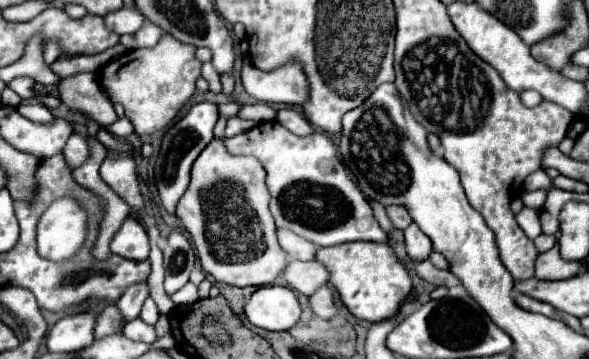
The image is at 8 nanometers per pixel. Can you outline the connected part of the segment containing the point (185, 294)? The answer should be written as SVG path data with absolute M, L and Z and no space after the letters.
M188 282L178 292L170 296L174 304L192 304L199 299L198 288L192 282Z

